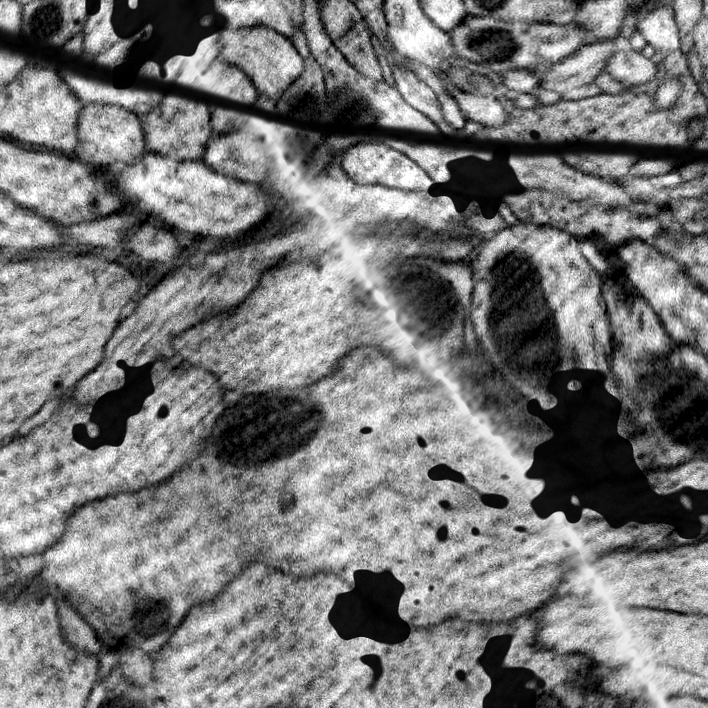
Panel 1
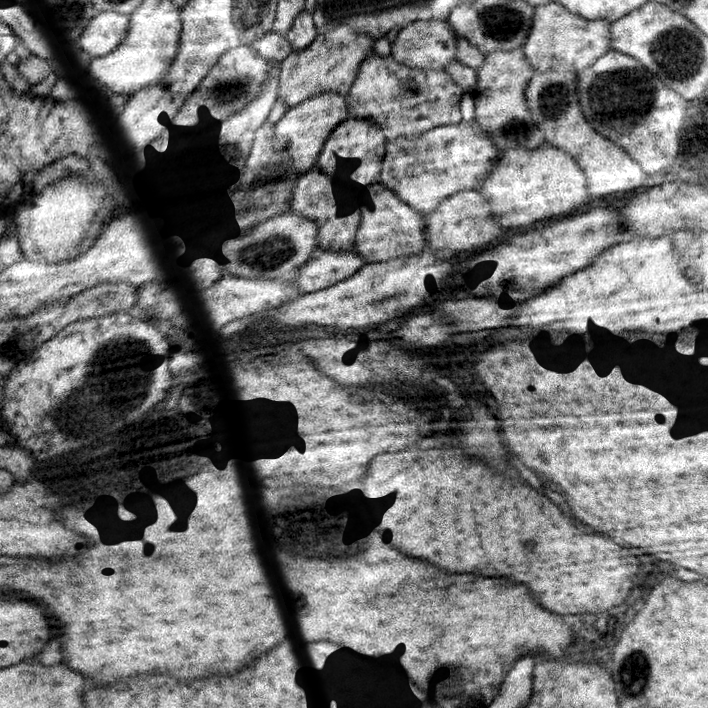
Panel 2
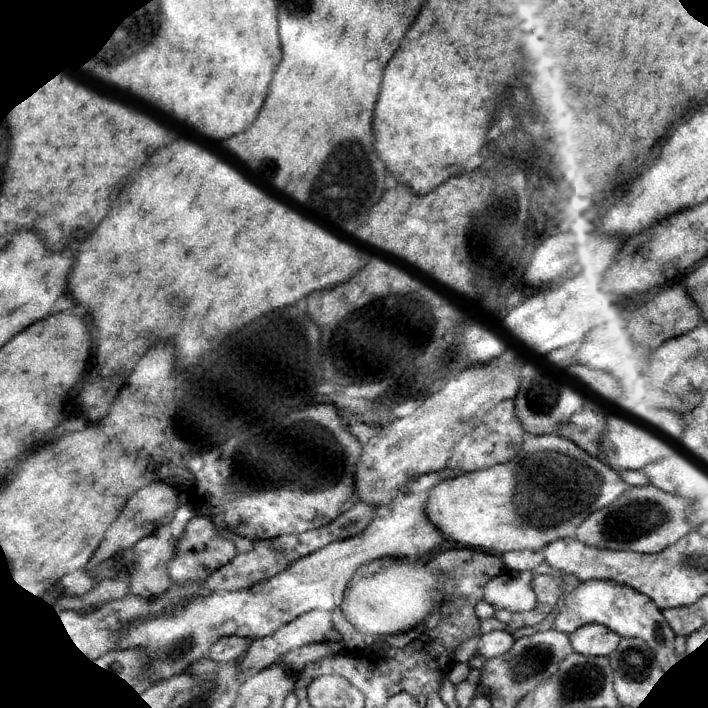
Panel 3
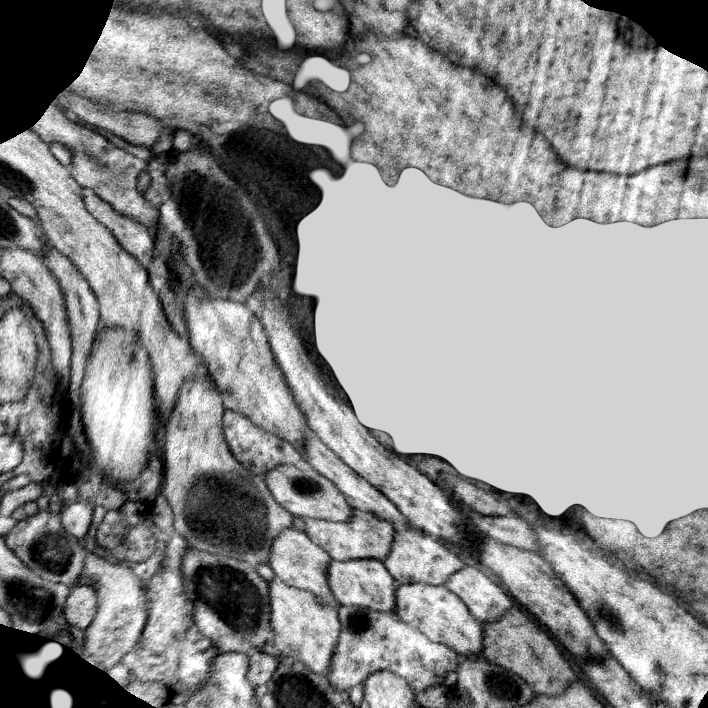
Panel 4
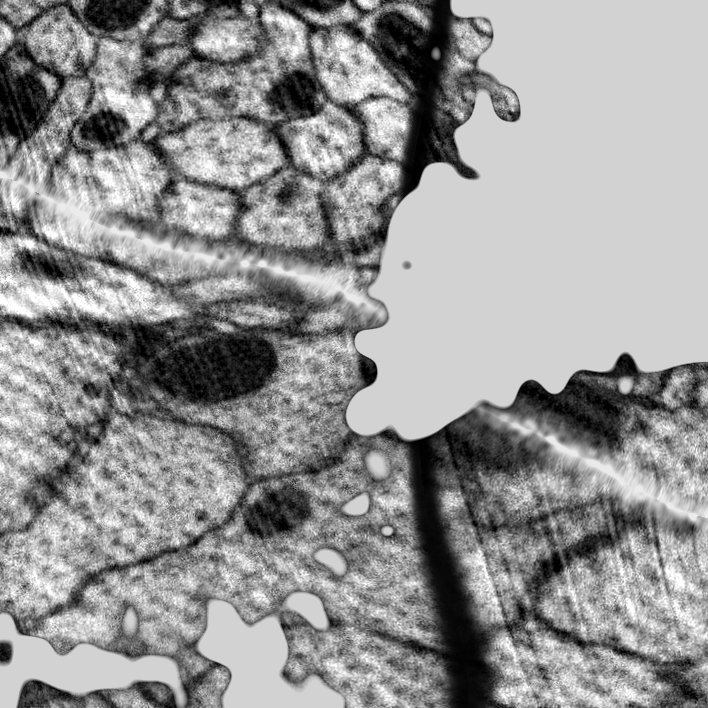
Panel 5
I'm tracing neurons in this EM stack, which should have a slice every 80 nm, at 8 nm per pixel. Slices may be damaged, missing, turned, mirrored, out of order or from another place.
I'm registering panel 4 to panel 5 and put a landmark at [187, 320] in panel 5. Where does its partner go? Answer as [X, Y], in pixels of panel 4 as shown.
[521, 513]

